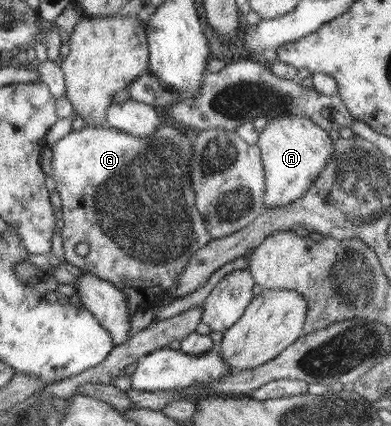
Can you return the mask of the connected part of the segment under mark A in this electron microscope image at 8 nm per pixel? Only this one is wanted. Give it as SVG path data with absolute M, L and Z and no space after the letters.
M287 115L268 119L270 124L257 142L265 176L263 207L281 208L299 200L316 182L333 157L334 142L327 131L307 118Z

